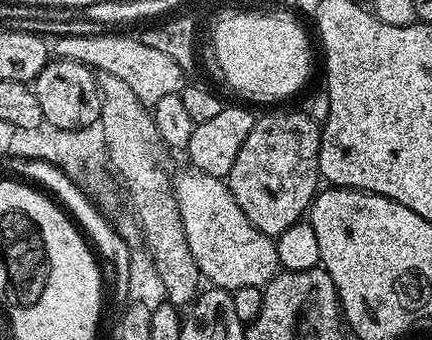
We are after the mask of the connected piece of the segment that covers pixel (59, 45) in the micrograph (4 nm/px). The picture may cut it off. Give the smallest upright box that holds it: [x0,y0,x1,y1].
[43,36,185,106]

